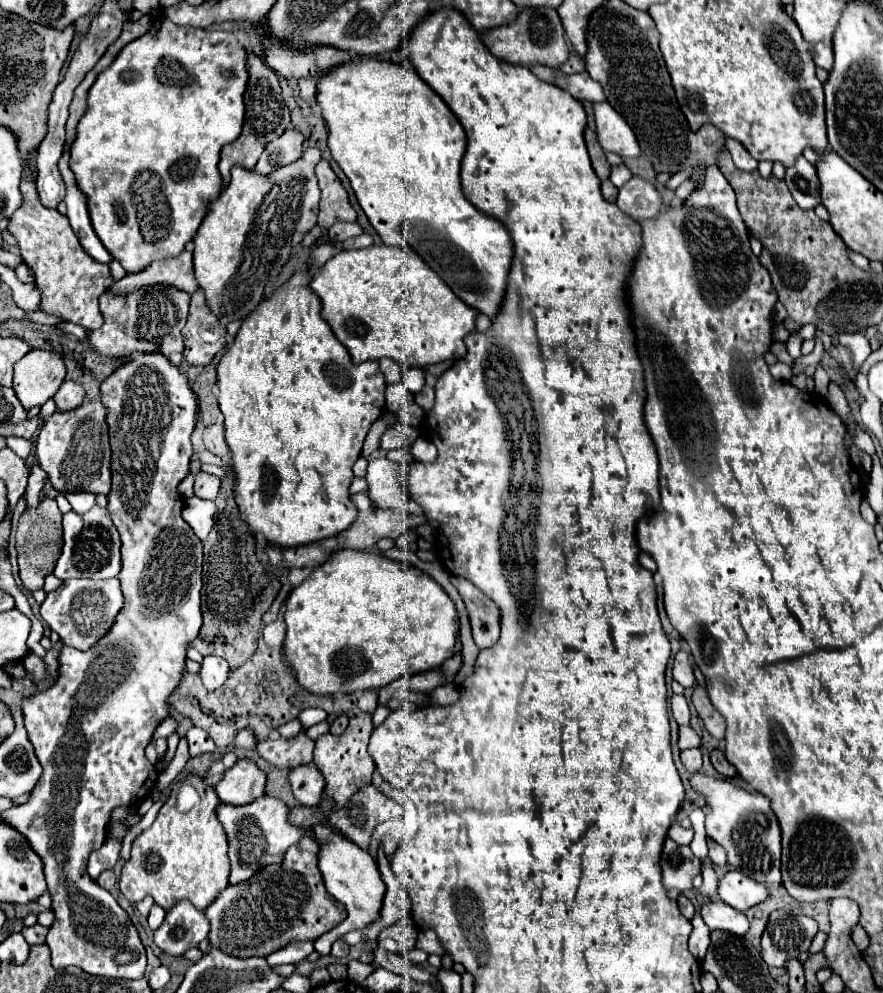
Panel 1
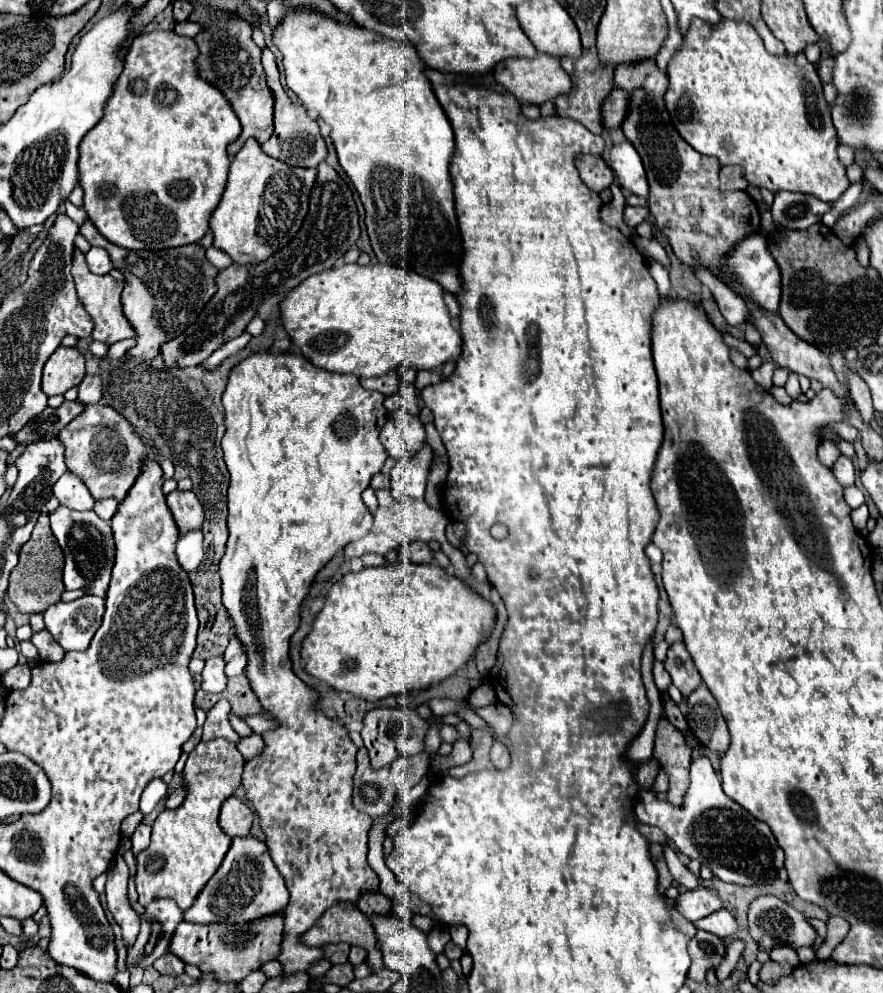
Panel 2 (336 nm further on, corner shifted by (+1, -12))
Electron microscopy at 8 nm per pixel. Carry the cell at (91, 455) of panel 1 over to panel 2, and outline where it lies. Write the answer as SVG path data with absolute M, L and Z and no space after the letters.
M100 403L88 405L82 415L60 431L58 437L66 447L66 467L84 479L96 501L108 497L122 501L140 475L142 461L148 457L148 447L136 435L134 427L116 409Z

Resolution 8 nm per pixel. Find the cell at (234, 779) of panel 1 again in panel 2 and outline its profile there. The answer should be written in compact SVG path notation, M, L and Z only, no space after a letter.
M228 797L222 803L220 827L228 837L246 837L254 821L254 811L242 803L238 797Z

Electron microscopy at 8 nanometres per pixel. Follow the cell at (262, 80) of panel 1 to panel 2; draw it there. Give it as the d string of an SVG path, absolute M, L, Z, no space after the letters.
M200 3L194 5L190 21L202 25L202 31L194 37L198 51L200 51L196 57L200 77L222 91L222 95L230 101L236 117L242 123L242 133L238 135L236 141L232 141L228 145L228 153L230 155L238 153L240 147L250 137L264 143L266 139L270 139L270 135L274 131L274 123L272 123L274 97L266 85L266 77L264 77L264 71L260 65L262 51L252 41L252 23L232 11L226 11L226 9L214 7L214 5L210 9L200 9Z

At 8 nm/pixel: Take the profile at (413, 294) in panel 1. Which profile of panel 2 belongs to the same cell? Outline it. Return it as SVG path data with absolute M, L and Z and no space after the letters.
M352 263L352 265L342 265L342 267L336 267L336 269L312 275L310 279L306 279L306 283L300 283L298 287L294 287L294 291L290 291L284 297L284 301L280 303L280 323L282 323L284 331L288 333L292 345L296 349L300 347L300 353L308 361L312 361L320 369L326 369L326 371L332 371L332 373L352 373L352 375L358 375L360 378L380 377L386 371L396 369L404 363L406 365L416 365L418 369L434 369L434 367L438 367L446 361L456 361L460 357L460 351L462 351L462 337L460 337L456 321L450 317L450 313L444 305L442 287L438 287L438 283L434 283L432 279L426 279L426 277L414 273L414 271L394 267L394 265L366 265L366 267L362 267L362 265Z

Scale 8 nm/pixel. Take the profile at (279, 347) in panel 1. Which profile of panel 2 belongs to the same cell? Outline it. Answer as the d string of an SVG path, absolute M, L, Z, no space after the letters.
M270 351L266 353L254 353L248 359L244 359L242 363L238 363L228 379L228 387L224 391L222 397L222 405L224 405L224 421L226 421L226 433L222 437L222 451L224 451L224 461L226 467L230 471L230 485L228 485L228 541L226 541L226 553L220 559L220 577L222 577L222 603L234 623L234 633L238 637L238 641L242 643L246 657L248 657L248 665L246 665L246 677L250 681L252 691L256 693L262 709L272 717L272 721L278 723L276 729L262 733L262 739L266 743L264 751L246 761L244 767L244 775L242 775L242 785L246 791L248 801L252 801L258 817L260 817L260 827L266 835L266 845L268 851L278 867L278 871L282 873L286 887L290 891L290 903L284 911L284 939L282 939L282 947L278 953L278 961L282 963L282 973L284 975L294 975L298 971L308 971L314 963L318 963L320 959L324 959L324 951L322 947L308 947L302 943L302 935L316 923L316 919L322 917L322 913L326 909L330 909L334 903L340 901L350 901L356 903L358 897L362 893L370 893L370 891L378 891L380 881L378 875L372 871L372 867L366 861L366 853L368 853L368 831L374 823L372 817L360 813L354 809L352 805L352 775L356 771L356 751L358 747L352 743L348 731L336 723L334 719L324 717L324 713L320 713L316 709L316 701L320 699L318 691L310 689L304 681L300 681L294 671L292 671L292 661L288 657L288 649L290 649L290 637L294 635L294 631L300 625L300 605L306 599L316 573L340 551L344 549L348 543L360 539L362 535L366 535L372 527L372 513L368 511L368 507L362 501L362 491L368 489L370 479L380 473L384 461L388 459L386 449L382 447L378 433L382 429L382 425L388 419L388 413L384 409L384 395L380 391L366 391L360 385L360 379L354 375L340 375L340 373L328 373L326 369L320 369L316 365L312 365L308 359L304 359L302 355L292 355L292 353L280 353L280 355L272 355Z

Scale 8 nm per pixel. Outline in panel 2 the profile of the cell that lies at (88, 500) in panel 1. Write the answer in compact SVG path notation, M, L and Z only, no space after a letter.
M66 471L52 487L54 497L58 497L58 501L70 509L76 511L88 511L94 507L94 497L90 495L88 487L84 485L84 481L78 475L72 475L70 471Z

